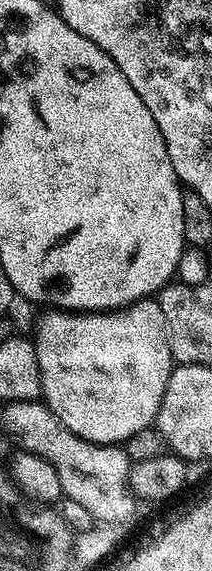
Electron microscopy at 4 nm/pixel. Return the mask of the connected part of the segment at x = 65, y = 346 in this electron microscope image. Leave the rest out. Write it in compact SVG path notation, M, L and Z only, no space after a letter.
M154 298L140 299L138 303L133 303L129 307L102 313L76 313L62 309L51 309L46 314L47 316L39 323L39 332L33 335L33 342L37 349L37 365L41 369L41 385L43 386L41 399L47 404L49 410L69 429L73 429L73 433L77 433L77 437L90 443L123 445L126 444L129 437L133 437L133 433L141 433L141 429L152 426L158 420L161 397L165 397L165 385L169 385L169 377L173 370L173 360L167 340L165 313L161 313L158 302Z

